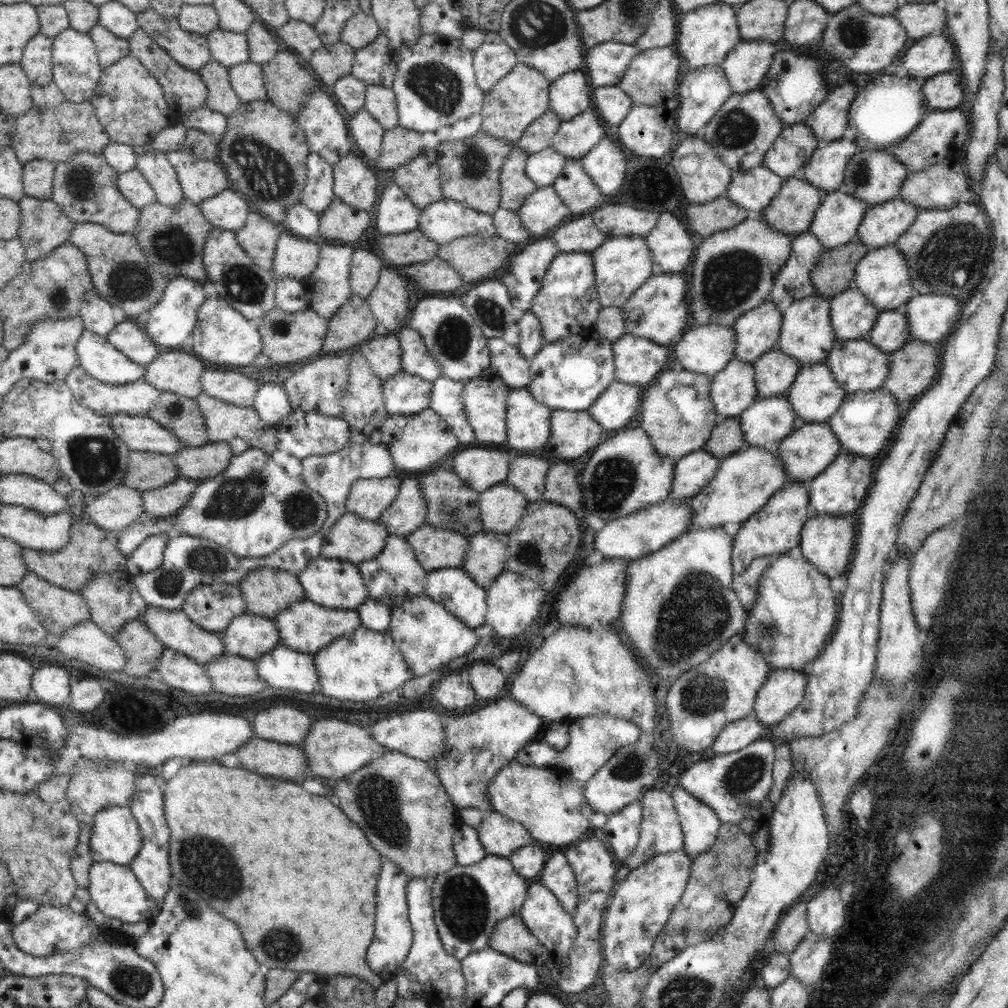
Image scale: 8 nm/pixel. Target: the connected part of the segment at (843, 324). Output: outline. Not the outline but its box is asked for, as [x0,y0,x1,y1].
[829,286,879,340]

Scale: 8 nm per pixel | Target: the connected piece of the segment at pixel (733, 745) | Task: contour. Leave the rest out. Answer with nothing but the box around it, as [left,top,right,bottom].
[710,716,766,755]

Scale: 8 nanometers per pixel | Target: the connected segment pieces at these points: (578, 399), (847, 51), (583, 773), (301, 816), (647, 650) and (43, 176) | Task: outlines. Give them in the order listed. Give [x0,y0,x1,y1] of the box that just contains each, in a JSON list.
[[527,328,616,411],[820,2,907,74],[515,713,642,788],[161,764,385,989],[619,526,748,683],[23,160,55,199]]

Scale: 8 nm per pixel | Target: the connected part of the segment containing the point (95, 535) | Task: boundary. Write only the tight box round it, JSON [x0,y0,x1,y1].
[22,520,126,593]

